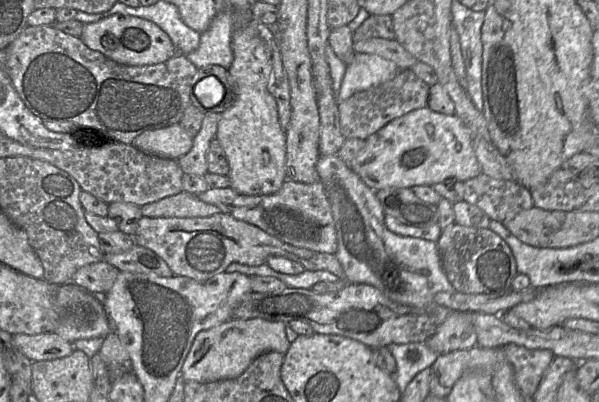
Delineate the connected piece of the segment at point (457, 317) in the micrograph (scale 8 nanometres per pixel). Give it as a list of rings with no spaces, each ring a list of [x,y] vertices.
[[[452,311],[425,343],[439,355],[469,350],[477,346],[477,333],[472,321],[475,312]]]

